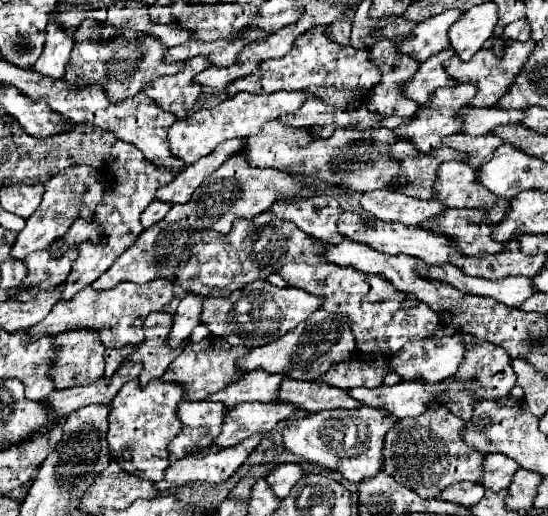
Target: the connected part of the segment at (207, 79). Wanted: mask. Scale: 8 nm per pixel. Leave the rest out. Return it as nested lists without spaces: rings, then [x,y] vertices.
[[[245,62],[245,64],[233,64],[227,68],[215,68],[209,66],[203,72],[199,72],[193,80],[197,80],[197,84],[203,84],[203,88],[215,88],[215,90],[225,90],[229,82],[249,76],[259,64],[253,62]]]

